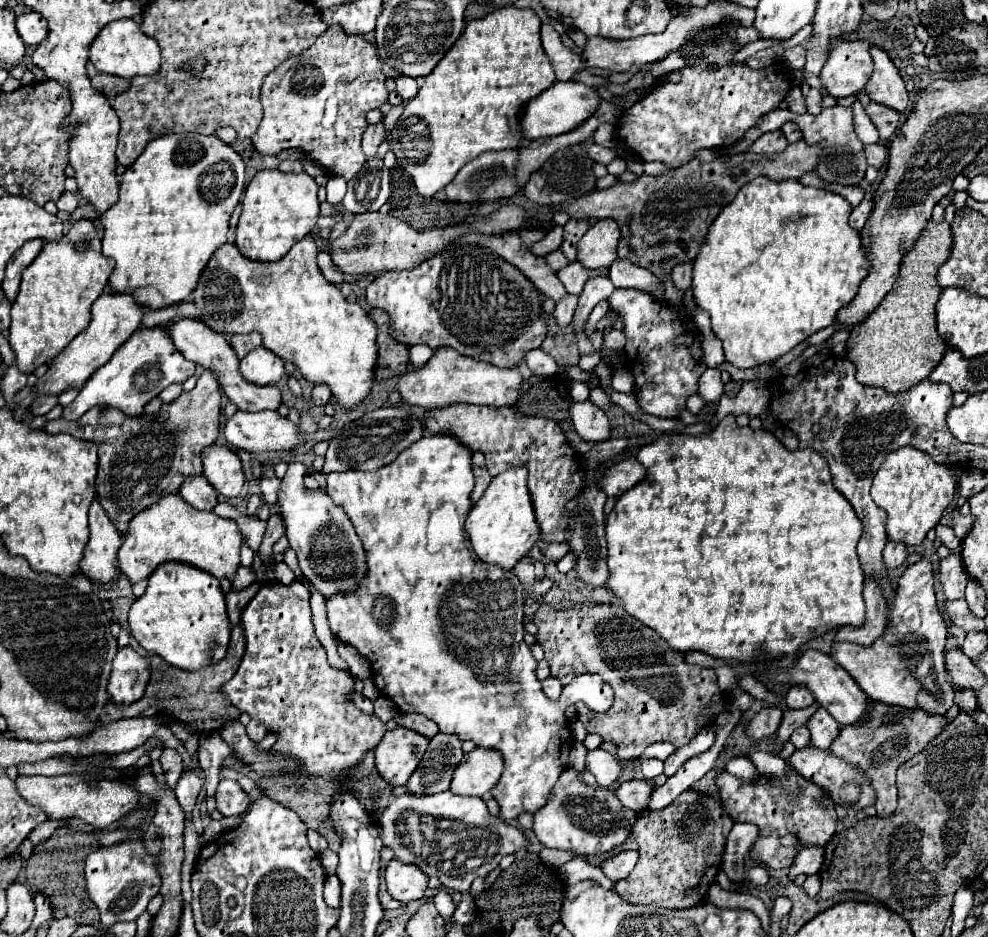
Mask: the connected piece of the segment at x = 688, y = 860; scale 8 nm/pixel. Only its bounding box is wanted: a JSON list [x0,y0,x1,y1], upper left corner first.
[614,789,734,909]

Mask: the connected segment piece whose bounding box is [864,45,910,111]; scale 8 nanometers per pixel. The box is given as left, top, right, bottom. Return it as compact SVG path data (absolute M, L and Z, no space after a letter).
M876 45L870 47L870 55L874 59L874 71L864 87L866 95L876 103L882 103L896 111L906 111L910 107L910 93L906 91L906 83L900 77L896 65L888 53Z

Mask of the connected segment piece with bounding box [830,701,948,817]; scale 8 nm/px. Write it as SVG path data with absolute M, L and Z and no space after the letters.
M872 701L868 715L868 721L862 721L858 725L844 725L838 737L832 741L830 751L844 759L848 765L858 767L870 787L876 791L876 815L888 817L896 805L898 805L898 793L896 793L896 769L918 755L932 737L938 737L948 727L946 715L930 715L924 709L904 709L898 705L886 705Z

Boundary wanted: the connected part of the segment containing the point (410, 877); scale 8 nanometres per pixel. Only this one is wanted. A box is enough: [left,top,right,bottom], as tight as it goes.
[386,859,428,903]

